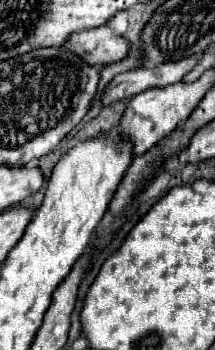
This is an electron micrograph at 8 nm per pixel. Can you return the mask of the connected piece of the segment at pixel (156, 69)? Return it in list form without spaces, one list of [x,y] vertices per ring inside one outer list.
[[[185,58],[179,62],[167,62],[161,66],[147,66],[131,72],[117,74],[101,94],[101,104],[109,106],[117,100],[129,100],[133,94],[139,94],[153,86],[167,86],[179,82],[195,66],[195,58]]]

